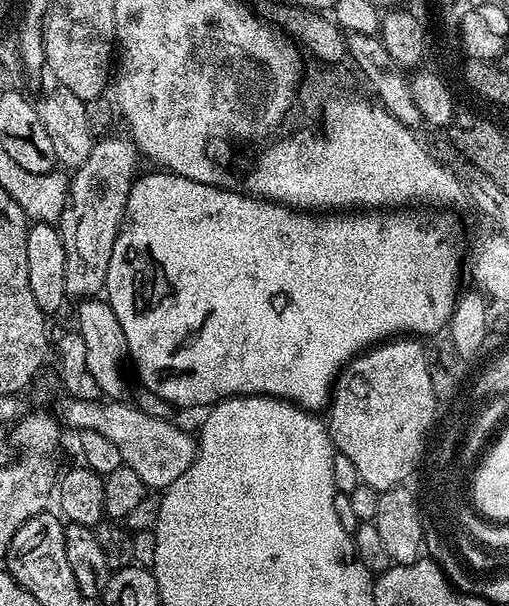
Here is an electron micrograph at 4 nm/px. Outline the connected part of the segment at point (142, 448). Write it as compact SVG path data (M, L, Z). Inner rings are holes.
M70 398L68 402L69 404L65 407L65 419L63 415L64 426L73 427L74 432L95 429L95 433L103 433L103 437L107 437L118 447L122 464L133 469L149 489L169 487L171 481L176 481L181 474L187 473L187 469L193 464L194 457L197 456L197 439L194 436L191 437L183 428L176 427L173 421L151 417L137 410L132 402L102 401L101 399L83 401L75 398Z

